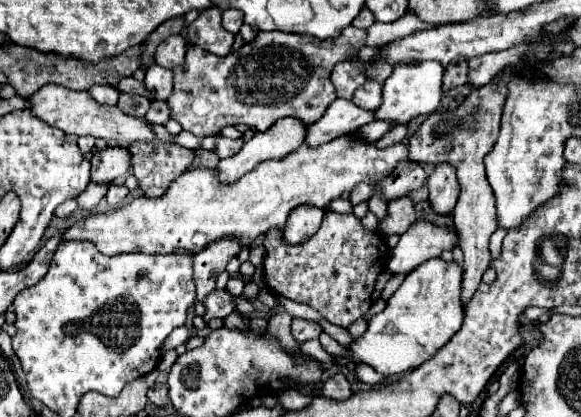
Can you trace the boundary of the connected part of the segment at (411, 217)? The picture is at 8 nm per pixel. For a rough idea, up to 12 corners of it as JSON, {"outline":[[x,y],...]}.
{"outline":[[412,200],[388,202],[378,228],[384,236],[404,234],[416,220]]}

